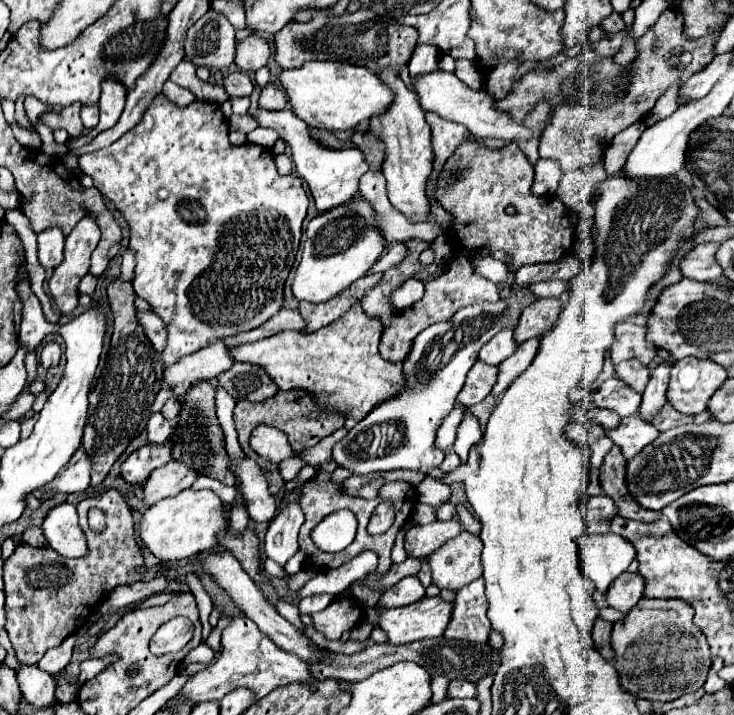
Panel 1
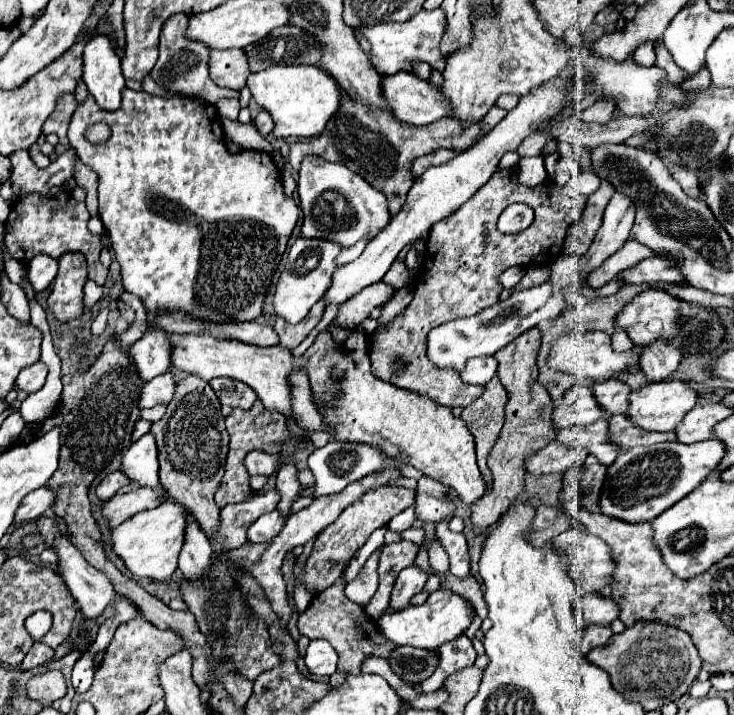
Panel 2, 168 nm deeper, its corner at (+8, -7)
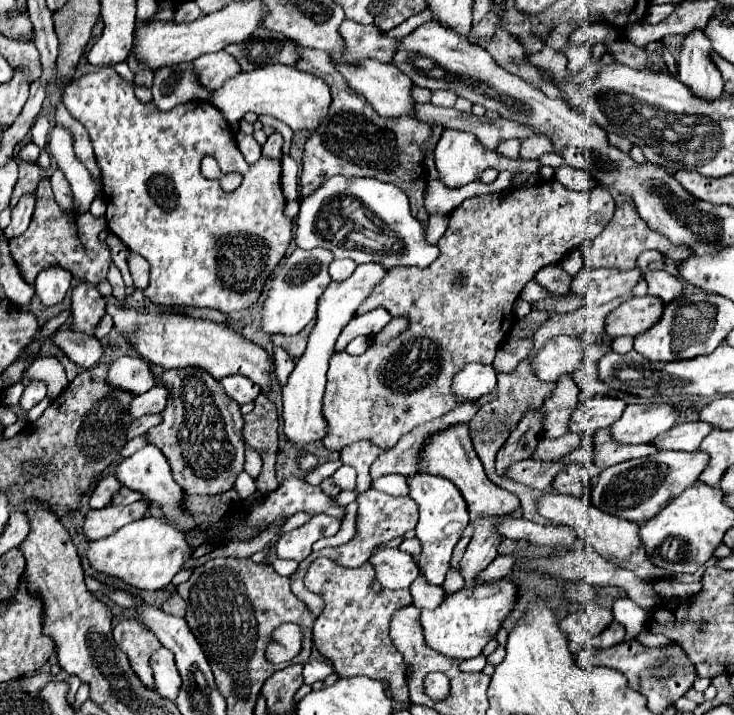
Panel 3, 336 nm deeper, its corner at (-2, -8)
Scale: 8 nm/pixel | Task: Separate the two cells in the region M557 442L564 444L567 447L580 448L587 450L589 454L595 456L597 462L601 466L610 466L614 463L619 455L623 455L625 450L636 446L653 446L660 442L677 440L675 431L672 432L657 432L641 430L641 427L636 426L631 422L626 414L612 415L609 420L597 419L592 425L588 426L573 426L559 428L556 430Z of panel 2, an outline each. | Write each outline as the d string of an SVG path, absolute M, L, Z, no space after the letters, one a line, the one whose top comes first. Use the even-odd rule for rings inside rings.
M616 414L608 420L609 442L615 446L628 448L636 446L653 446L660 442L677 440L675 431L657 432L641 430L631 422L626 414Z
M597 419L592 425L573 426L556 430L557 442L567 447L587 450L595 456L601 466L610 466L619 455L623 455L625 447L615 446L609 442L608 420Z

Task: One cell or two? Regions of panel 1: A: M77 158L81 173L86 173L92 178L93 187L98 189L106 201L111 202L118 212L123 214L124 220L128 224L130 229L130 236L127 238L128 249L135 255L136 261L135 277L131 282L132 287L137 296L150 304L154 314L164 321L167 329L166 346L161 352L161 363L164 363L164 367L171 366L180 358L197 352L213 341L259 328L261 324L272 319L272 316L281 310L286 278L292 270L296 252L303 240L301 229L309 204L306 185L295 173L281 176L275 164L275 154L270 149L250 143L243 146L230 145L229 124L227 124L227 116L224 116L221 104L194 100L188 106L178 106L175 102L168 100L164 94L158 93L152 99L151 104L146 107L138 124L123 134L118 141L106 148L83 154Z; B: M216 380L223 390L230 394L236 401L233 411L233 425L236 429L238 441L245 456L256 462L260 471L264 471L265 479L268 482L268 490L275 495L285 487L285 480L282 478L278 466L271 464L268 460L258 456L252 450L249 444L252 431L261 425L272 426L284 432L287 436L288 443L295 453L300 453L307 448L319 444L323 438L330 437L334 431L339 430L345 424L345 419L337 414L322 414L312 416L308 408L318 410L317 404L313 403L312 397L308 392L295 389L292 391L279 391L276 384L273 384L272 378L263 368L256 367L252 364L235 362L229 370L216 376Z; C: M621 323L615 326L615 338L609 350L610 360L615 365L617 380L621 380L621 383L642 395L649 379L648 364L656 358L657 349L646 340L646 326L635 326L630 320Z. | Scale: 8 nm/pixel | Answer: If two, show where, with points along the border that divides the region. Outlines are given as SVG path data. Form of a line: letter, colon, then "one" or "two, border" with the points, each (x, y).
A: one
B: two, border (278, 391), (260, 402), (247, 399), (239, 399), (237, 401)
C: two, border (615, 365), (623, 360), (635, 358), (647, 367)

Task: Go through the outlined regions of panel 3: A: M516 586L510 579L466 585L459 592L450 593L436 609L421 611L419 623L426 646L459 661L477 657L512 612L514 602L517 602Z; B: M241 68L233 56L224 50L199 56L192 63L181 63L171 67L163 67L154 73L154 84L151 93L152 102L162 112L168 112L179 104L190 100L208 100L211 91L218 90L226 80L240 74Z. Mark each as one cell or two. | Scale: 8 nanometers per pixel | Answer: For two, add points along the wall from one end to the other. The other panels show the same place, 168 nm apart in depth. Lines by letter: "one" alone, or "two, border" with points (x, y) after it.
A: one
B: two, border (191, 63), (190, 70), (194, 78), (210, 91)

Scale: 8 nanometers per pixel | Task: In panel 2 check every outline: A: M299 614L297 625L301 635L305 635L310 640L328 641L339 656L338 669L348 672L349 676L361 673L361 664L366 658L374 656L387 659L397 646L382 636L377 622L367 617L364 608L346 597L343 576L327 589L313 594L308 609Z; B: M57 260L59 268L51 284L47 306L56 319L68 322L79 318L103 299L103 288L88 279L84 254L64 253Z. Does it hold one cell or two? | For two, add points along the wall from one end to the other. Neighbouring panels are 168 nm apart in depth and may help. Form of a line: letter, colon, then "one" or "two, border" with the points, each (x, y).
A: one
B: two, border (88, 279), (83, 284), (81, 290), (83, 294), (81, 302), (85, 309)

